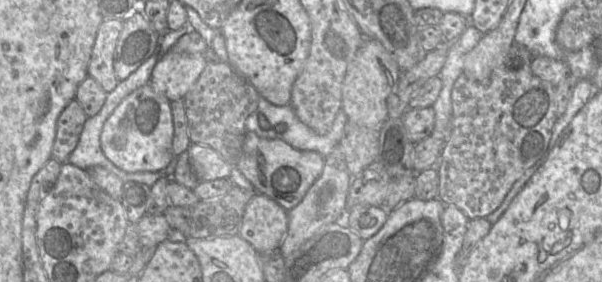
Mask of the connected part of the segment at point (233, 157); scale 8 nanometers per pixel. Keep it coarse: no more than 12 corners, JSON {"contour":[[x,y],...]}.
{"contour":[[207,61],[184,97],[192,143],[236,166],[260,95]]}

